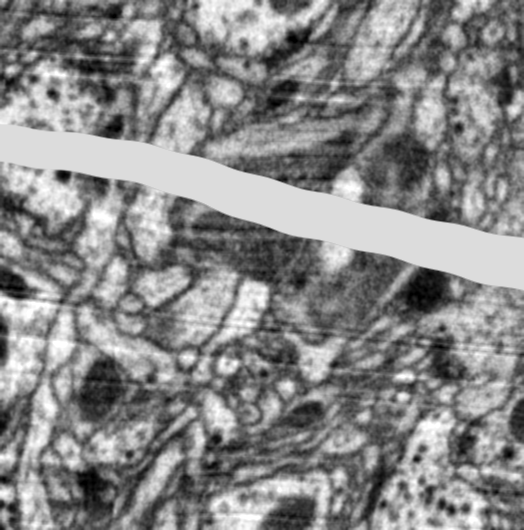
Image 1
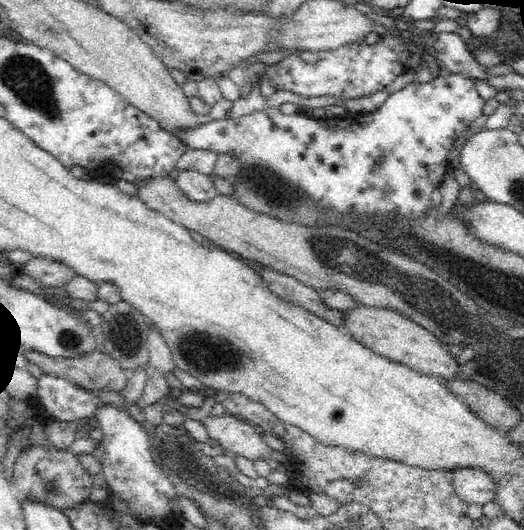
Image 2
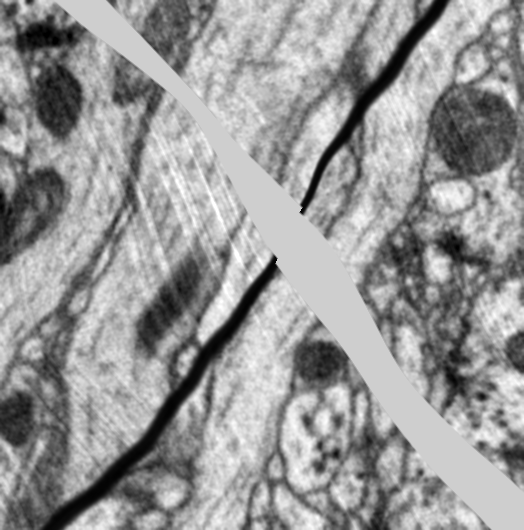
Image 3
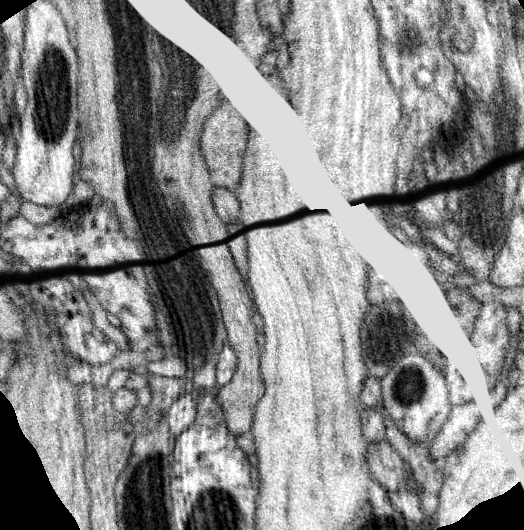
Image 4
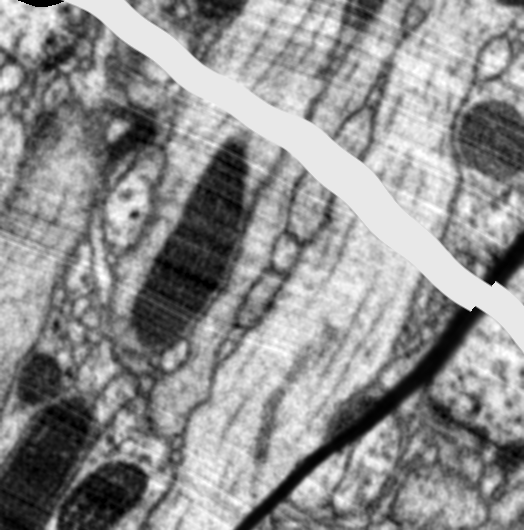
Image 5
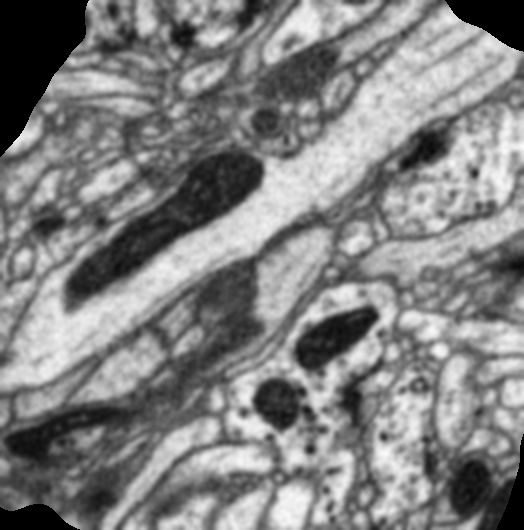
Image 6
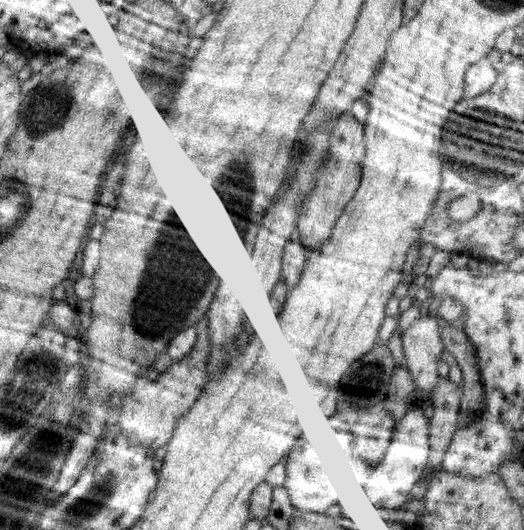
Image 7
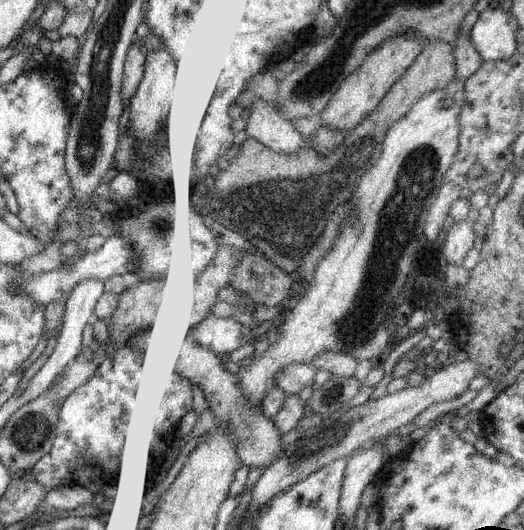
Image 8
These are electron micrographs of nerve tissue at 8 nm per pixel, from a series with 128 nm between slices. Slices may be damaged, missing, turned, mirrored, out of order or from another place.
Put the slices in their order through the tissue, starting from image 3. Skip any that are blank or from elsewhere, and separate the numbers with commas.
3, 7, 5, 4, 2, 6, 8, 1

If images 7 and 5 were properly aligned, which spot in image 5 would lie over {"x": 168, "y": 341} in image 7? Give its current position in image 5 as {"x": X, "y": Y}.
{"x": 166, "y": 357}

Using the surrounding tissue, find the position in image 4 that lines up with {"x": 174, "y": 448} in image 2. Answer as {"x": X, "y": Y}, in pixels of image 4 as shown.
{"x": 481, "y": 224}

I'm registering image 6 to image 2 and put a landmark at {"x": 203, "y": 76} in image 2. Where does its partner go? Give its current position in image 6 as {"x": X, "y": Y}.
{"x": 456, "y": 292}

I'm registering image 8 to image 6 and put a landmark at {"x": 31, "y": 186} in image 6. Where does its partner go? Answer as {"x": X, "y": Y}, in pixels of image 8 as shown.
{"x": 502, "y": 240}

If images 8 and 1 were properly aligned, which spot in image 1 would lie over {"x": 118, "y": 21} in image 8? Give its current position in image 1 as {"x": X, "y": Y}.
{"x": 157, "y": 14}

